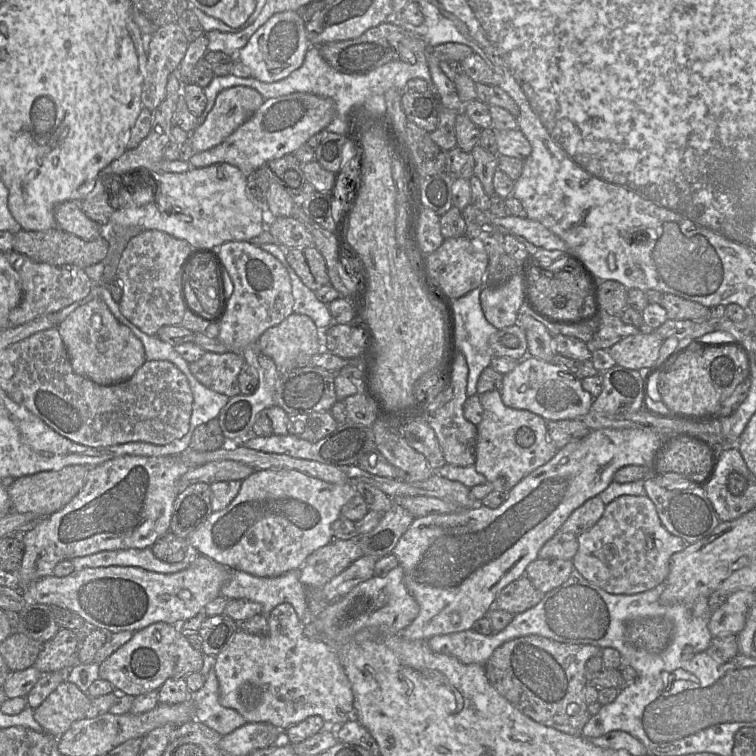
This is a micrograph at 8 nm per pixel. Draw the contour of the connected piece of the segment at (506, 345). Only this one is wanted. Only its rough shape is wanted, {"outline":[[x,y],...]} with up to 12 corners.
{"outline":[[514,324],[489,338],[493,357],[528,355],[524,330]]}

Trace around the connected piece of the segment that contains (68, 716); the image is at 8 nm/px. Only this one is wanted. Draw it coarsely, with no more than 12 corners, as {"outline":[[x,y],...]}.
{"outline":[[66,680],[34,710],[61,737],[86,717],[91,697]]}

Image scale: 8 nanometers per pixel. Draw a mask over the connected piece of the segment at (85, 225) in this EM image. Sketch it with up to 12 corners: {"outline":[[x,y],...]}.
{"outline":[[79,202],[54,208],[57,227],[83,240],[104,234]]}

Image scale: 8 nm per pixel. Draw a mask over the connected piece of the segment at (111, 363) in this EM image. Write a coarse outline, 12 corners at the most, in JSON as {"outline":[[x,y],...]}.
{"outline":[[101,297],[57,327],[75,373],[131,378],[142,342]]}

